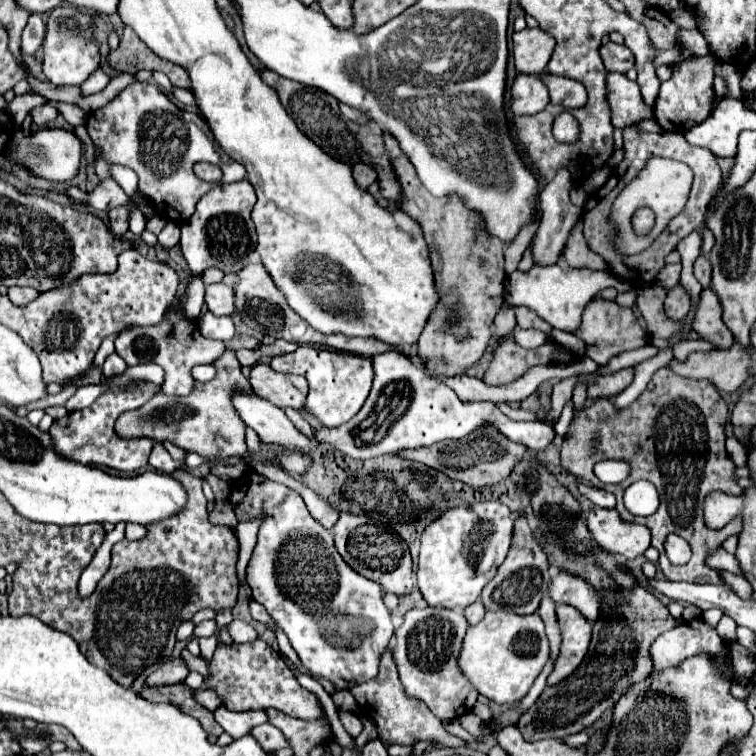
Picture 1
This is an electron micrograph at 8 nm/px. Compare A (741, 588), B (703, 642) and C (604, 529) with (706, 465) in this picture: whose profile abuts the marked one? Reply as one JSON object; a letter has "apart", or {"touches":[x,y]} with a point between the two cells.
{"A":{"touches":[719,577]},"B":"apart","C":{"touches":[636,522]}}

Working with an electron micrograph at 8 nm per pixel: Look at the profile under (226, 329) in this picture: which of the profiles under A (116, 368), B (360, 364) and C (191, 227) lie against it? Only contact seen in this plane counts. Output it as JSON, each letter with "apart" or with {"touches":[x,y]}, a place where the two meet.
{"A":"apart","B":"apart","C":"apart"}

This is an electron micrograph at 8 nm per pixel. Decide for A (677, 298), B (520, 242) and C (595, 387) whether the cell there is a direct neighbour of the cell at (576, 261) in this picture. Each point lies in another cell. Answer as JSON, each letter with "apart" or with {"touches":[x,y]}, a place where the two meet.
{"A":"apart","B":"apart","C":"apart"}

